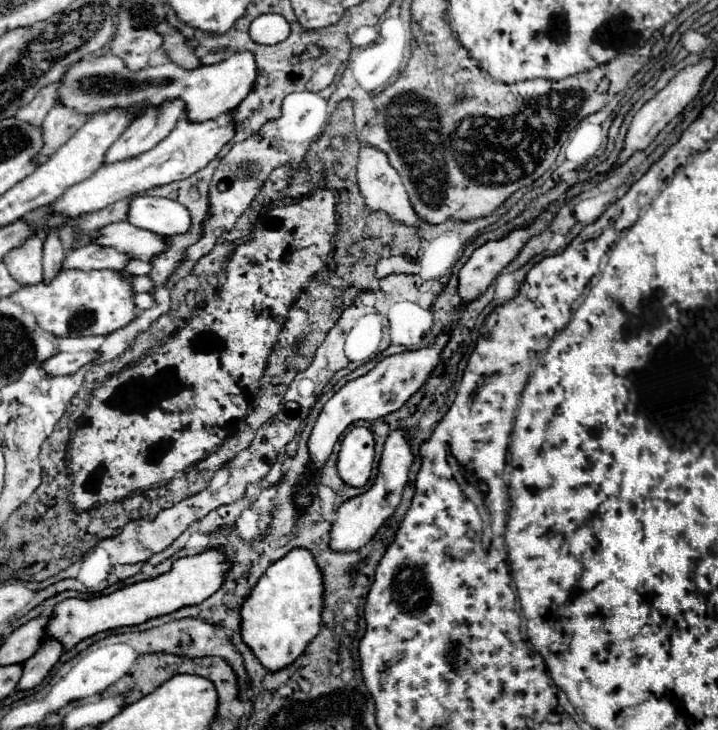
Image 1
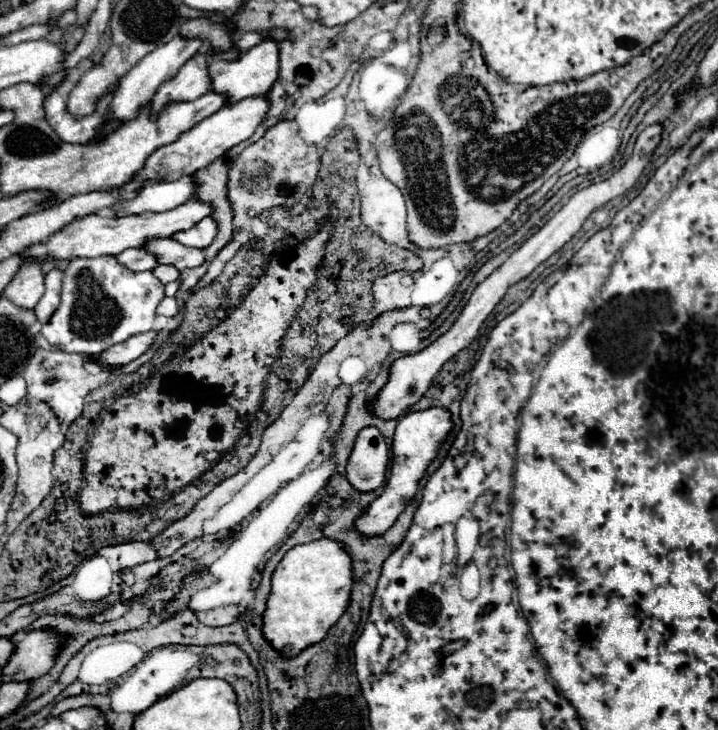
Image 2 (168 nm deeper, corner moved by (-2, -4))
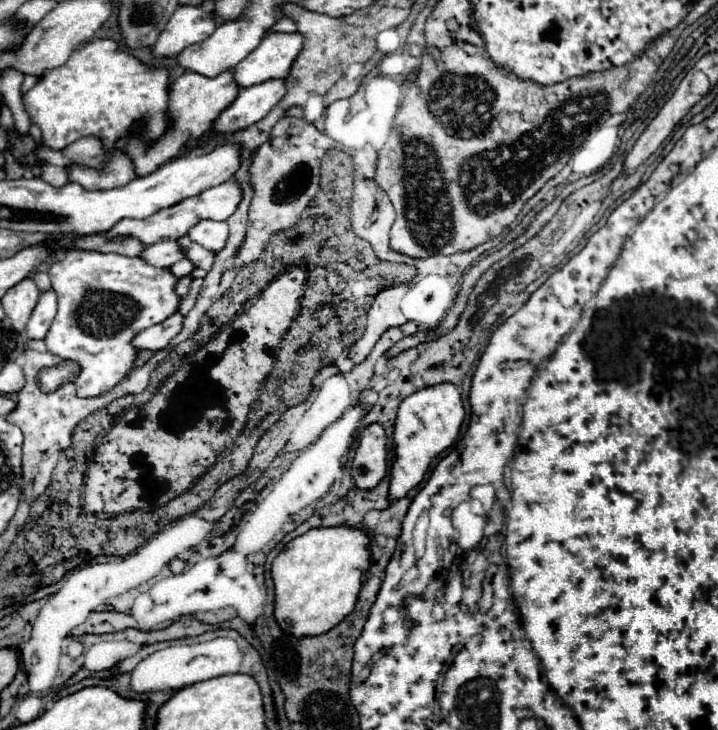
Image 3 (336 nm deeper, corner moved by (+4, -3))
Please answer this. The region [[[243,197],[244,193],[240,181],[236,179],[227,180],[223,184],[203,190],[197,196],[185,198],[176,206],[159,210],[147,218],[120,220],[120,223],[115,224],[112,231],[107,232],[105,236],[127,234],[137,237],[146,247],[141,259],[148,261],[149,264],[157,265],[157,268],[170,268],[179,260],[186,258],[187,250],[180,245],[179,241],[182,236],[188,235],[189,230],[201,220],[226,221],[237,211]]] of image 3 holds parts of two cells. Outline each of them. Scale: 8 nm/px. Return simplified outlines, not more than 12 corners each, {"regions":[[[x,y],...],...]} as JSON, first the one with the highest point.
{"regions":[[[236,179],[142,219],[124,219],[110,237],[146,246],[178,240],[201,220],[226,221],[243,200]],[[162,237],[146,246],[141,259],[157,268],[184,260],[180,241]]]}

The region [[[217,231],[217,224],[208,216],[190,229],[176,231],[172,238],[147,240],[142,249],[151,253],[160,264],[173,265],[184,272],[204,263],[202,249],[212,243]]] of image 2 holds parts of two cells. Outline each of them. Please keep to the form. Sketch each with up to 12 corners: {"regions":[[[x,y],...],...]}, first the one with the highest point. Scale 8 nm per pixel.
{"regions":[[[208,216],[176,231],[172,238],[202,250],[212,243],[217,224]],[[152,238],[142,245],[163,265],[179,272],[204,263],[203,250],[173,238]]]}

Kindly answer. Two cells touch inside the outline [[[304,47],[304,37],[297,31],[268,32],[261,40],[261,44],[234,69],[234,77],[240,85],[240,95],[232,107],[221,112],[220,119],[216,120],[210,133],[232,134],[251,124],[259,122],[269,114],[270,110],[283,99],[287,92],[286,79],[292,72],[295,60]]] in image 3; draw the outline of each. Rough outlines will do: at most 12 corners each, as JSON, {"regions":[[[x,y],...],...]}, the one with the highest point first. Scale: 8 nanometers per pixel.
{"regions":[[[297,31],[268,32],[240,64],[240,88],[286,79],[303,47]],[[275,78],[240,88],[210,133],[232,134],[259,122],[283,99]]]}

